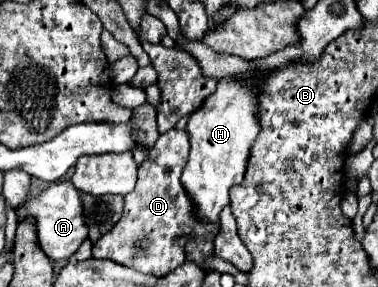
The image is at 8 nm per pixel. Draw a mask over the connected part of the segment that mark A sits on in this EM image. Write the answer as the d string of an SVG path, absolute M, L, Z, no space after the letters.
M56 181L48 189L44 189L40 195L30 197L16 209L18 221L24 221L28 217L36 219L36 231L38 231L38 245L40 249L52 259L52 261L62 261L70 259L80 243L88 237L88 227L84 223L82 215L82 203L80 203L80 193L70 181Z

